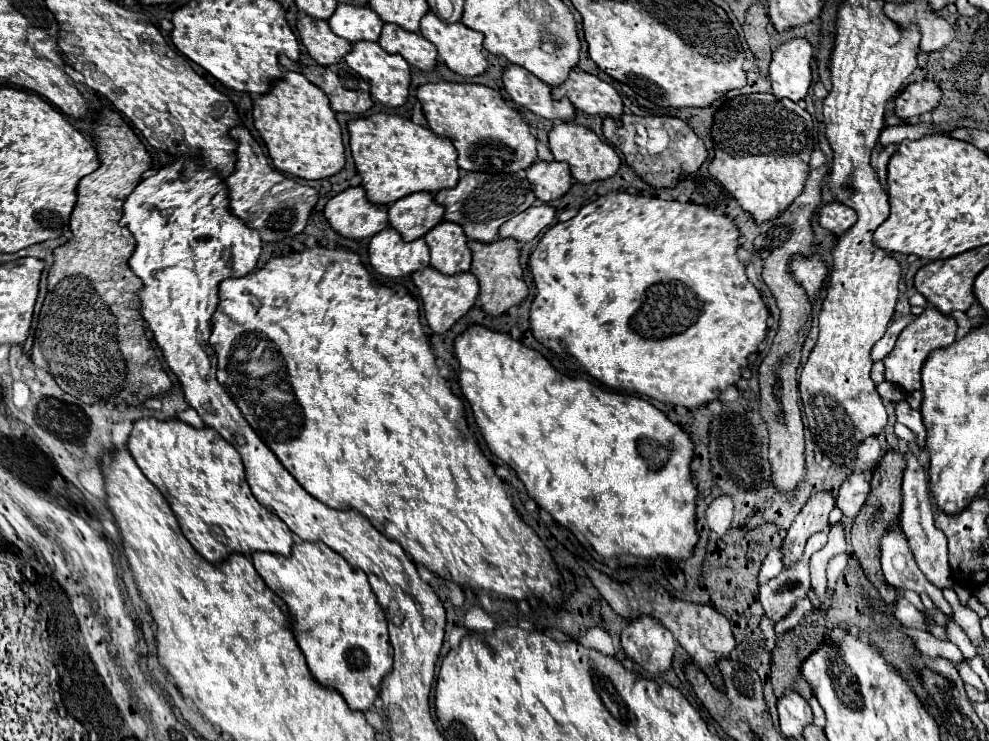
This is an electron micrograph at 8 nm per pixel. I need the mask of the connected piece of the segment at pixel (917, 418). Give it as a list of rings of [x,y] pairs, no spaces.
[[[902,400],[902,402],[896,404],[896,418],[898,418],[898,422],[908,426],[916,434],[916,442],[918,442],[920,450],[924,450],[926,428],[924,428],[924,422],[922,422],[922,414],[918,410],[914,410],[906,400]]]

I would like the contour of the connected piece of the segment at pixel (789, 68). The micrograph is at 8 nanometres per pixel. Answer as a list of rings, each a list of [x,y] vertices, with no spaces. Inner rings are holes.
[[[792,38],[780,44],[772,52],[770,82],[776,98],[788,98],[792,102],[802,100],[808,94],[812,82],[812,46],[804,38]]]

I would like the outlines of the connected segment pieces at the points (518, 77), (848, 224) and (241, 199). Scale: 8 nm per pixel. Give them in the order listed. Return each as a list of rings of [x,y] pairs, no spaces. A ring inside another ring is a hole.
[[[514,64],[506,66],[504,70],[504,88],[512,102],[518,106],[530,110],[532,114],[546,118],[546,120],[562,120],[562,122],[572,122],[576,116],[576,108],[570,104],[568,98],[554,100],[550,88],[542,82],[536,80],[530,72],[524,72],[524,68],[516,68]]]
[[[832,202],[832,204],[824,204],[818,210],[818,224],[834,234],[846,232],[848,228],[852,228],[852,224],[856,222],[856,212],[840,202]]]
[[[244,126],[234,128],[232,138],[238,142],[238,150],[236,150],[238,164],[236,164],[236,172],[226,182],[230,212],[238,216],[248,228],[256,230],[262,242],[266,244],[274,244],[280,238],[296,238],[298,234],[302,234],[318,202],[318,192],[310,186],[294,182],[292,178],[286,178],[276,168],[272,168],[268,164],[268,158],[262,154],[260,144],[250,136],[250,132]]]

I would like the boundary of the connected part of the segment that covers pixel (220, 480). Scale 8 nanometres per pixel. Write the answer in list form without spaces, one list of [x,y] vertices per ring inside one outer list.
[[[140,418],[134,422],[128,450],[142,474],[168,500],[182,534],[206,560],[222,562],[232,552],[250,556],[258,550],[290,556],[292,532],[252,496],[236,448],[214,428],[194,428],[182,420]]]

